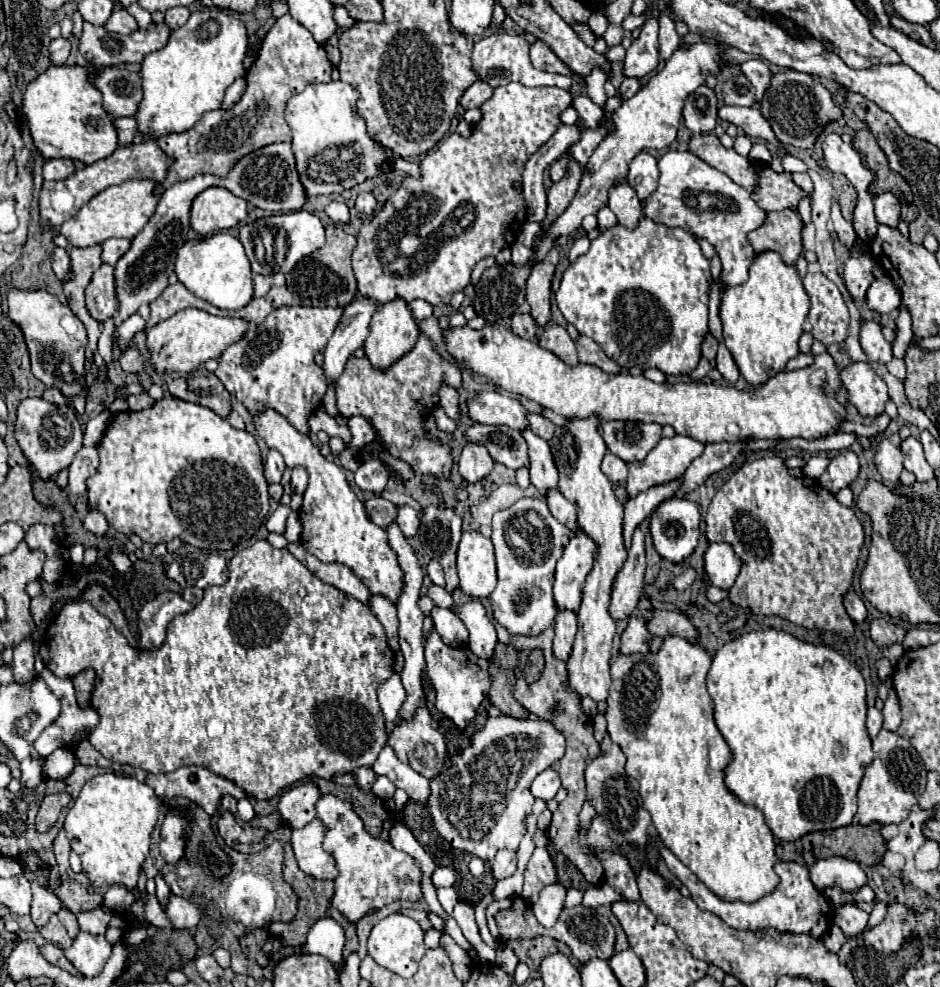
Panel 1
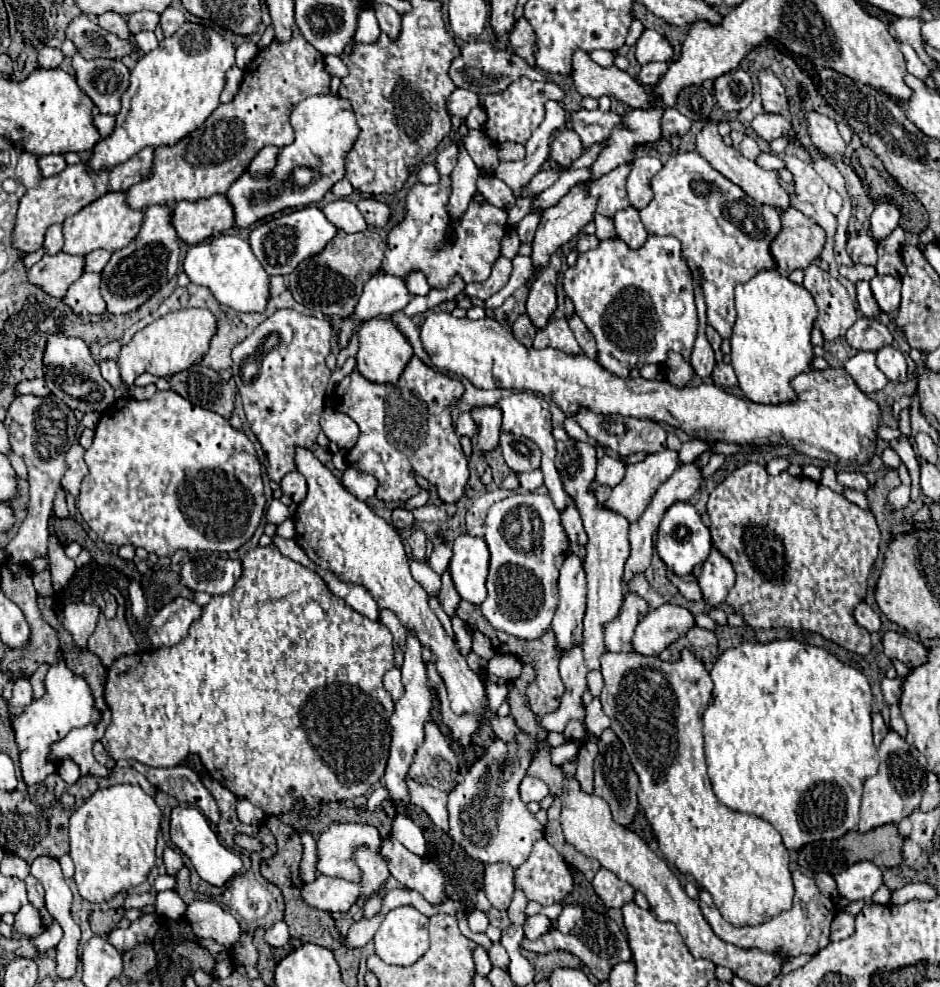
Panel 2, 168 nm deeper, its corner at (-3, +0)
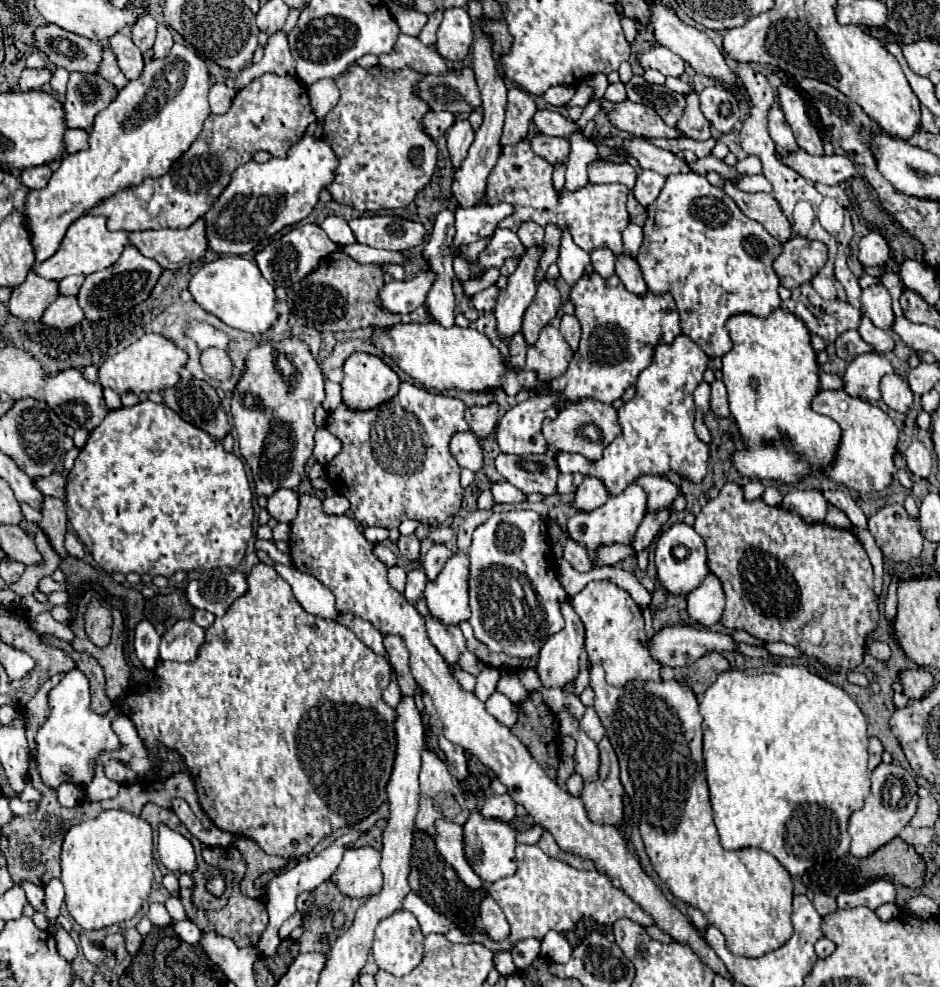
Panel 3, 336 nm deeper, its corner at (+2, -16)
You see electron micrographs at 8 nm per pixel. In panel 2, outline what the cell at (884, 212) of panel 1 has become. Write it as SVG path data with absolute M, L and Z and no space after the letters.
M879 202L871 214L871 234L875 240L885 240L899 226L899 208L891 202Z

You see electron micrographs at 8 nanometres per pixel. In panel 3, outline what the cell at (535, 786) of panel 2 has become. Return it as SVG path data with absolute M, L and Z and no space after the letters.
M508 794L490 796L490 798L486 798L480 814L484 818L496 818L502 822L510 822L516 816L516 802Z

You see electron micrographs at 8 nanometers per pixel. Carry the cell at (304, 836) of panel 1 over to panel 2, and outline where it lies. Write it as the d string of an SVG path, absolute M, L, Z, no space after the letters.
M333 822L327 832L321 832L317 838L317 872L331 878L359 880L361 870L353 862L353 850L357 846L369 846L371 850L379 850L381 838L375 826L369 824L349 824L349 822Z

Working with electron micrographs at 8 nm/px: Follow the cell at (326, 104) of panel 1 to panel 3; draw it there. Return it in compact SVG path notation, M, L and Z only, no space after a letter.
M304 136L290 148L286 160L270 160L266 164L250 160L236 168L228 186L204 214L208 248L216 254L244 256L282 228L298 224L316 206L320 190L334 180L336 166L338 158L326 142Z

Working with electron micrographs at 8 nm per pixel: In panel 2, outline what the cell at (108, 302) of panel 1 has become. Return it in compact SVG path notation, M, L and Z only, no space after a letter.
M85 272L63 298L67 306L71 306L77 314L105 314L107 304L101 296L101 274Z

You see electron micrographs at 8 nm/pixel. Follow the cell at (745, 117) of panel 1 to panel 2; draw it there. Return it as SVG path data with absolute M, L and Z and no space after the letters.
M763 112L759 116L755 116L749 124L751 132L757 134L759 138L771 142L771 140L777 140L779 136L783 134L789 134L793 138L793 128L791 128L791 122L781 116L781 114L769 114L769 112Z

